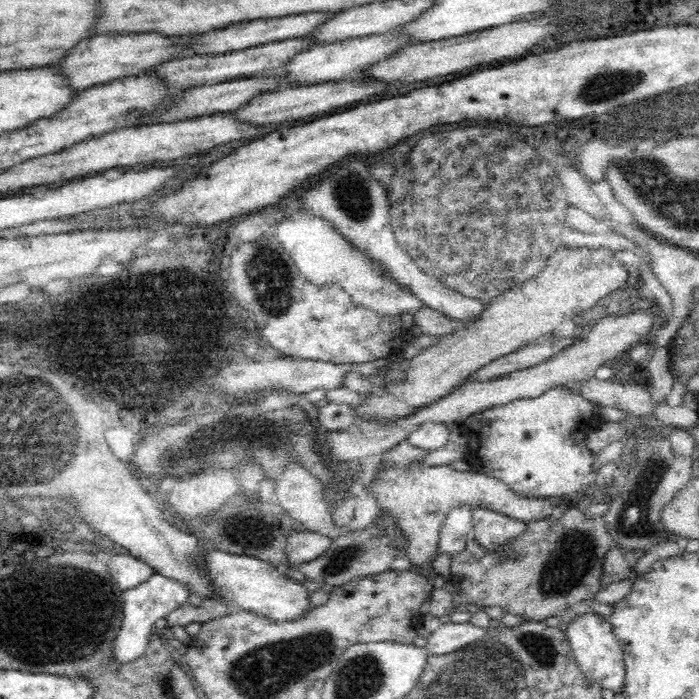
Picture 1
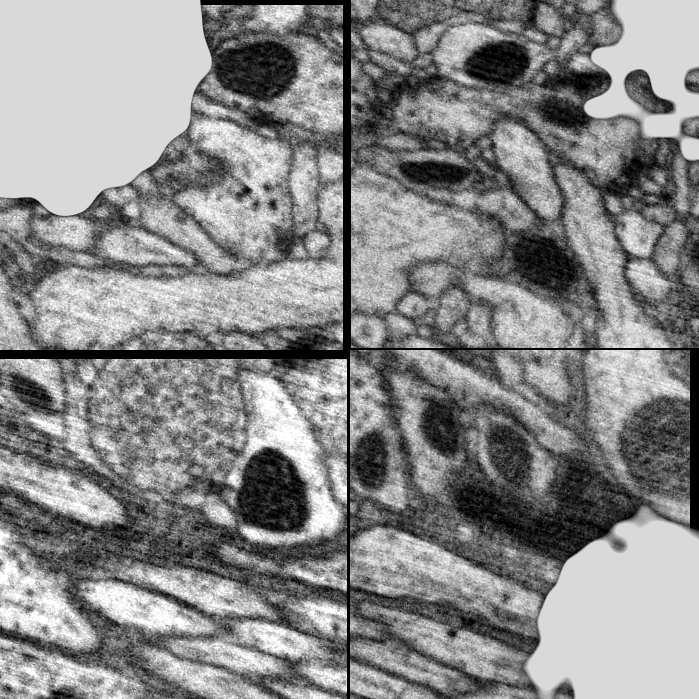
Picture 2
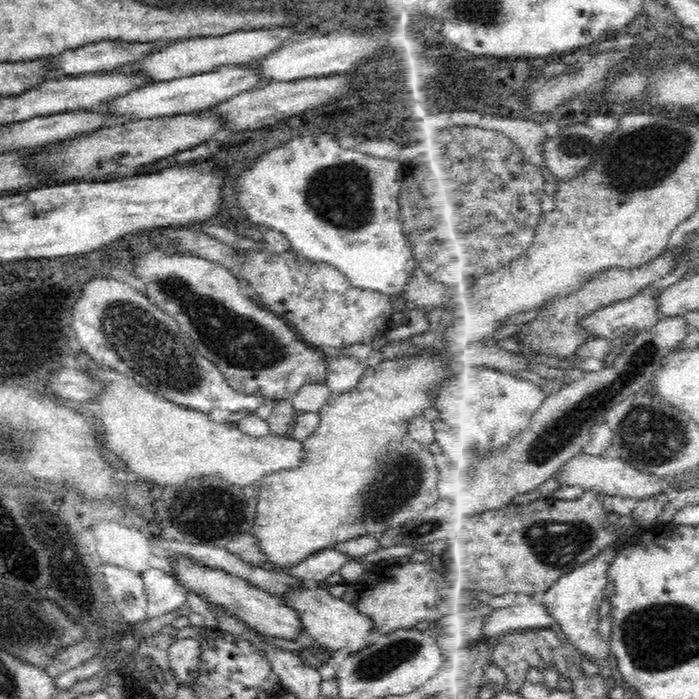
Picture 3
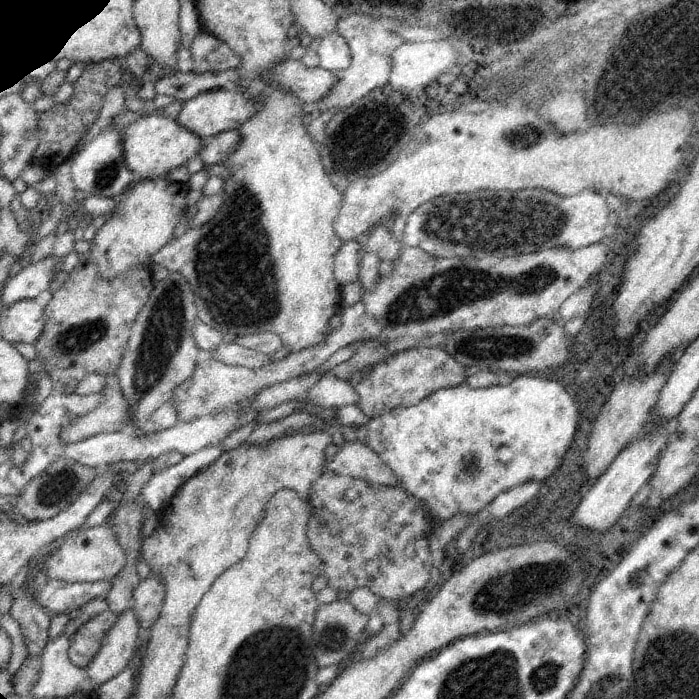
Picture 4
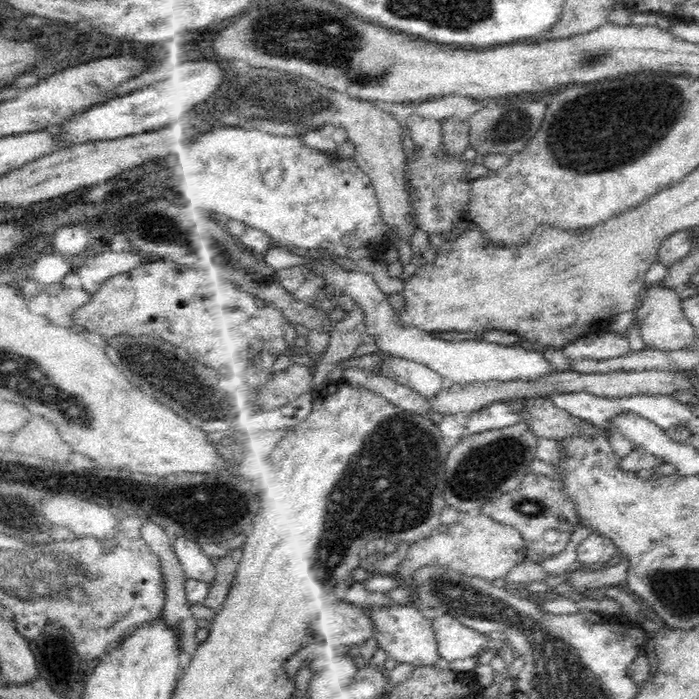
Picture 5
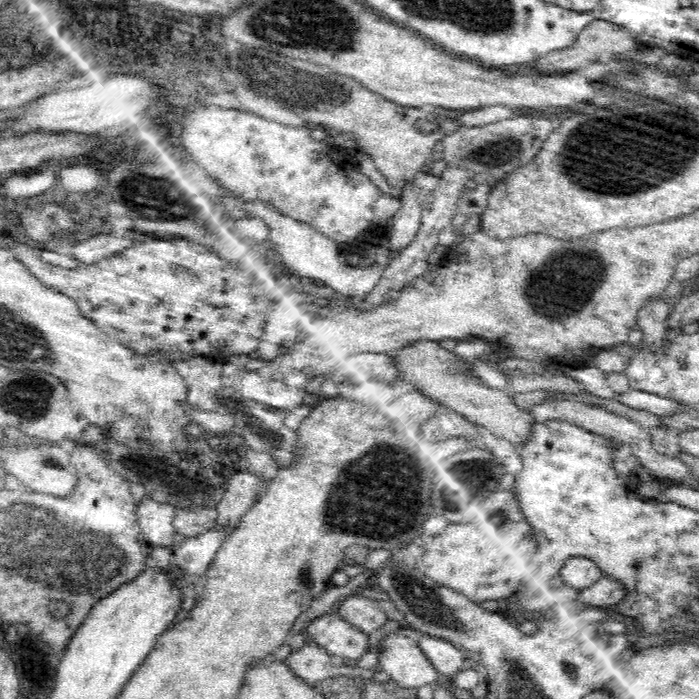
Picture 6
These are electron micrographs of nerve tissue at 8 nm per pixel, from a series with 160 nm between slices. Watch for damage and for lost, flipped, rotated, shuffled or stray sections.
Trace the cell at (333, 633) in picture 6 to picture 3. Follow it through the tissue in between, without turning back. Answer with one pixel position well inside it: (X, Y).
(270, 614)

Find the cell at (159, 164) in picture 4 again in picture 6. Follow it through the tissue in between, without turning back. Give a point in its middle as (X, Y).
(402, 658)

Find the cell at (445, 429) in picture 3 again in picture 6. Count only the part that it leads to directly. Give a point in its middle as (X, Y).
(378, 365)

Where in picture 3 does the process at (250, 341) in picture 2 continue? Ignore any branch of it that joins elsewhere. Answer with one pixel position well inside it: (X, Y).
(421, 290)

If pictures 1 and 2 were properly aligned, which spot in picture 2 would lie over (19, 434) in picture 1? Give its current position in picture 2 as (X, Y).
(668, 444)

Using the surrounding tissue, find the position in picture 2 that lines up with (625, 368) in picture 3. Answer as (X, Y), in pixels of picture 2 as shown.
(117, 194)

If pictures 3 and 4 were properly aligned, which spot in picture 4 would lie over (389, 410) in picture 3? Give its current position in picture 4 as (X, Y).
(283, 335)

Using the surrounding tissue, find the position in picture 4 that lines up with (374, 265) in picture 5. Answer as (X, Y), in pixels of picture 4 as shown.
(377, 429)

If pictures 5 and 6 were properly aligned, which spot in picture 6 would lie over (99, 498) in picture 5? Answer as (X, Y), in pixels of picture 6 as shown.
(88, 472)

